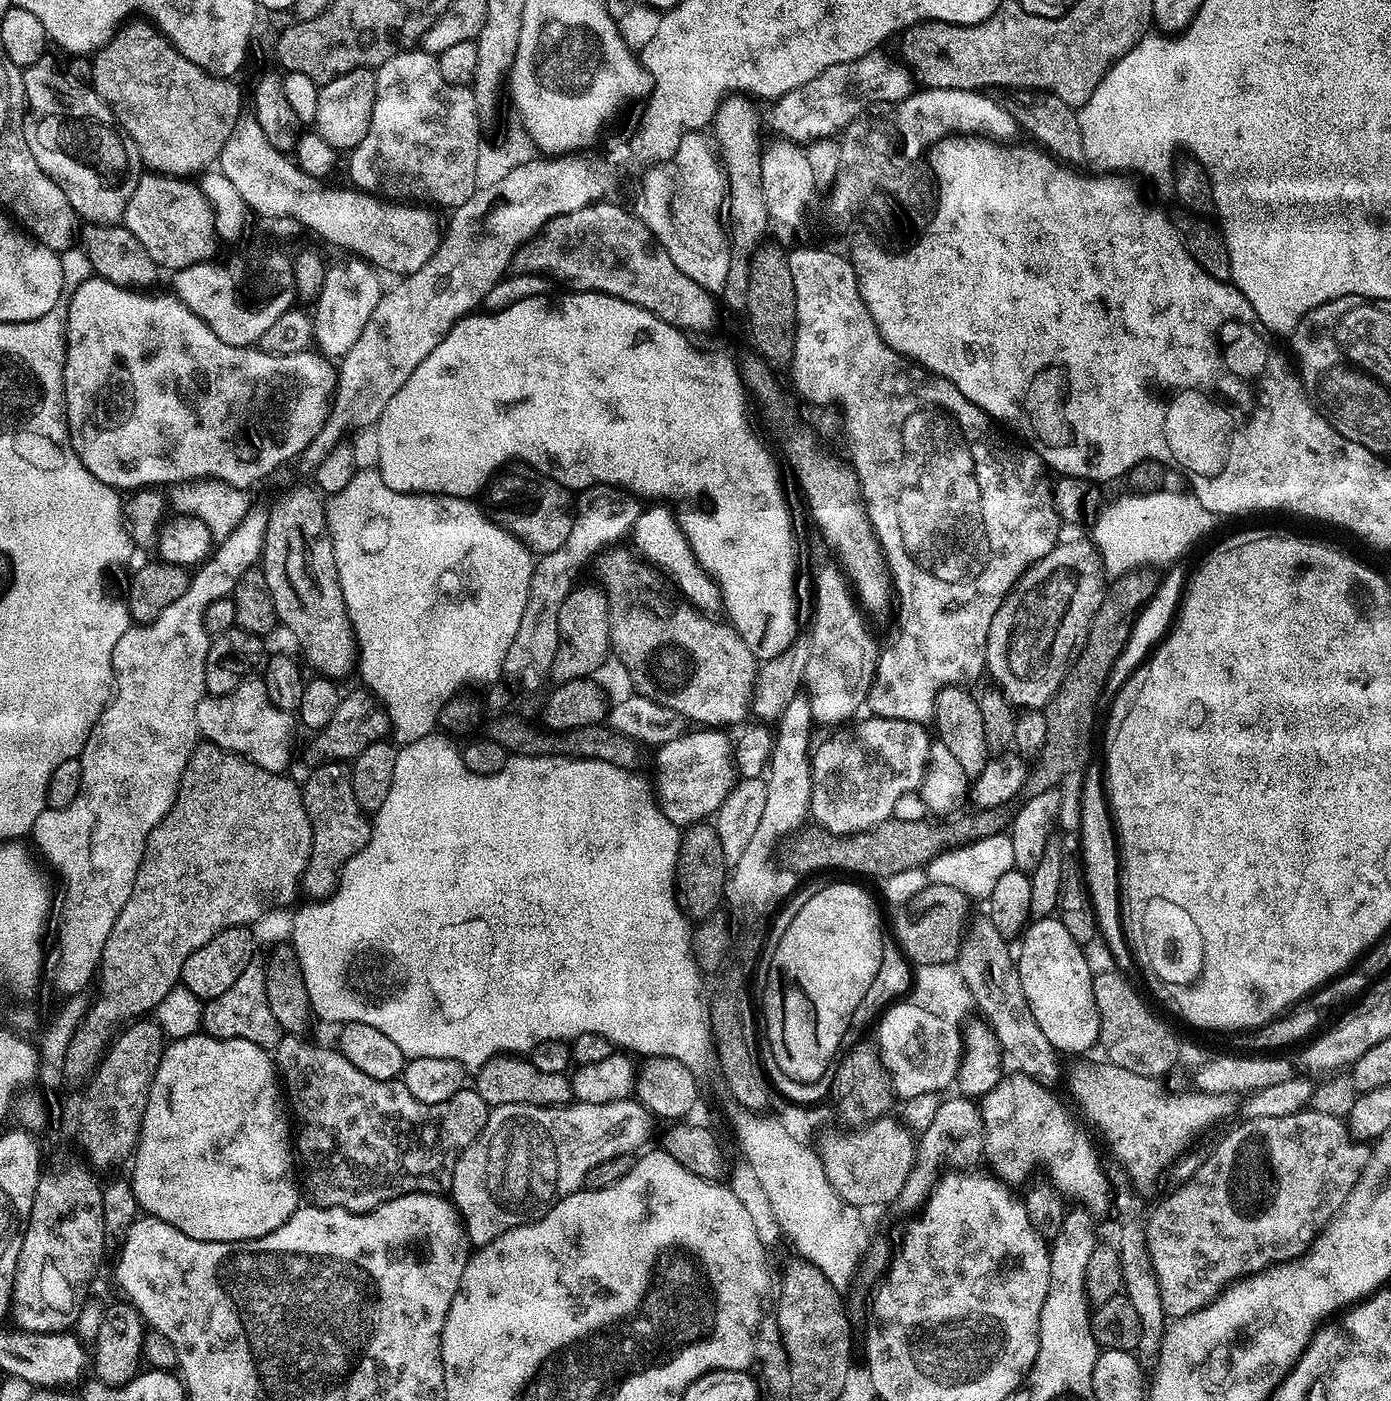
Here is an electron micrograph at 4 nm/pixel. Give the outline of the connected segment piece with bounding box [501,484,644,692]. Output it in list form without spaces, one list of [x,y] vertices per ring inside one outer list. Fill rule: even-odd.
[[[595,484],[593,487],[581,489],[574,502],[574,525],[570,528],[569,537],[558,550],[543,553],[533,567],[529,580],[531,590],[528,592],[527,604],[519,619],[518,634],[513,637],[510,649],[504,652],[501,671],[511,685],[518,685],[528,692],[536,691],[551,677],[554,657],[558,650],[558,611],[566,600],[571,588],[577,581],[577,574],[582,566],[593,555],[599,555],[610,545],[617,543],[622,536],[627,537],[644,509],[641,497],[627,489],[616,488],[611,484]]]

